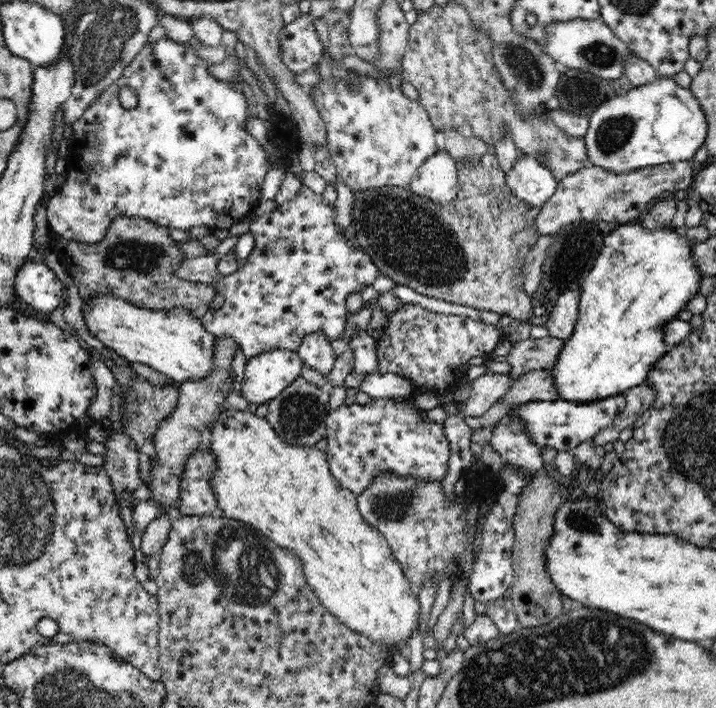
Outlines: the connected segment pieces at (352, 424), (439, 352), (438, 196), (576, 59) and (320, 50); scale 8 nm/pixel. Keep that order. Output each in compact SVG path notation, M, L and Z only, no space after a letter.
M408 397L371 399L367 405L343 403L328 414L325 456L336 481L356 496L382 471L394 471L404 477L414 475L424 481L443 481L450 458L443 424L424 421L420 412L426 410L402 404Z
M413 303L388 313L384 334L375 339L378 368L375 372L391 372L409 380L418 391L429 391L437 397L454 391L464 380L464 366L472 358L488 359L496 345L504 339L504 322L496 326L476 322L468 316L448 316L430 312Z
M438 149L423 162L407 189L434 205L446 206L457 198L457 177L456 161L448 151Z
M568 20L564 22L550 22L546 26L546 43L544 51L555 62L561 62L568 68L586 70L604 78L616 80L624 77L624 62L626 56L634 53L630 47L622 42L615 32L602 20Z
M302 13L284 25L279 32L279 55L283 63L295 74L318 66L324 56L324 46L314 27L314 18Z

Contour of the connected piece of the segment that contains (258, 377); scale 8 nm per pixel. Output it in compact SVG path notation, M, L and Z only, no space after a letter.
M276 349L247 361L241 382L242 396L255 405L268 404L301 375L302 361L297 351Z

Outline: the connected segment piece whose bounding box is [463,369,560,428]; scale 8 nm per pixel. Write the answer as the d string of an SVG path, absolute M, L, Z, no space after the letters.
M538 369L527 372L515 380L504 396L501 396L485 413L484 416L473 417L463 415L467 425L472 428L492 426L512 408L532 401L553 401L560 399L554 379L549 369Z

